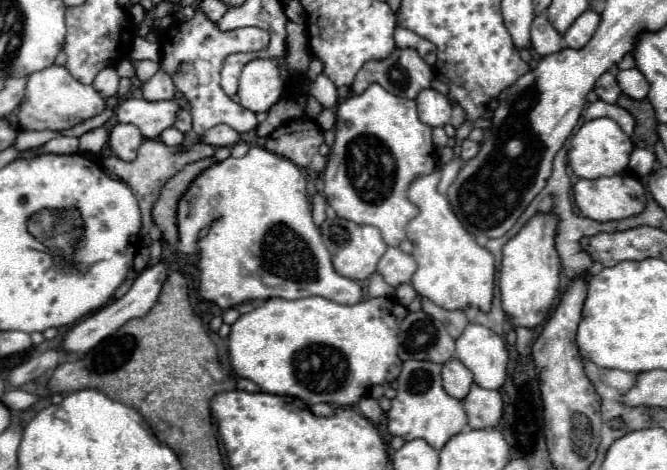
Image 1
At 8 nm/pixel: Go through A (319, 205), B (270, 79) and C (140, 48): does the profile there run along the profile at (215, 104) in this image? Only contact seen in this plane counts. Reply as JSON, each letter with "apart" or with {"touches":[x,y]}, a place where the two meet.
{"A":"apart","B":{"touches":[244,107]},"C":{"touches":[160,51]}}

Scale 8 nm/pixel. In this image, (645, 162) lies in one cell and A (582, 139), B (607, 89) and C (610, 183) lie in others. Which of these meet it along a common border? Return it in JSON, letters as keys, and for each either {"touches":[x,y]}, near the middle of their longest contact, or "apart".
{"A":{"touches":[629,159]},"B":"apart","C":{"touches":[635,175]}}

